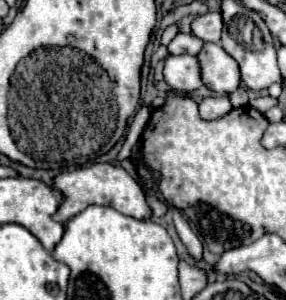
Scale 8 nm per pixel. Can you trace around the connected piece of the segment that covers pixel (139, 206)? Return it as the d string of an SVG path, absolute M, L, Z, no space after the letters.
M94 163L94 165L84 167L84 169L74 169L70 173L60 173L54 179L54 187L64 195L64 203L58 207L58 211L54 215L54 219L58 223L68 223L72 217L76 217L76 213L82 213L90 205L108 205L108 207L112 207L112 209L128 215L128 217L136 217L138 221L152 217L152 209L148 209L144 189L120 165Z

